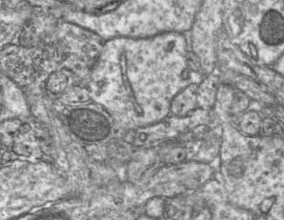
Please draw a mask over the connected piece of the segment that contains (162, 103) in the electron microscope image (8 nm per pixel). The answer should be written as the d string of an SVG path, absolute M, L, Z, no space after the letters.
M164 32L149 38L114 37L104 41L87 85L90 101L101 105L125 130L157 123L170 115L172 99L190 84L187 64L189 33Z

